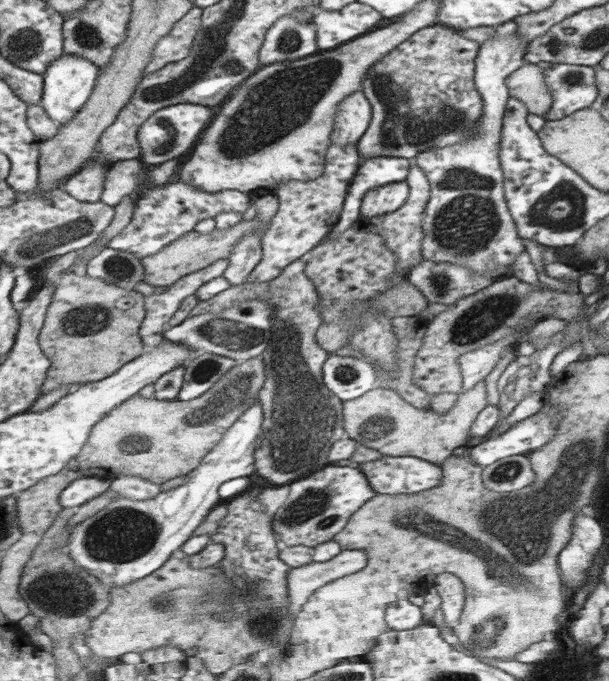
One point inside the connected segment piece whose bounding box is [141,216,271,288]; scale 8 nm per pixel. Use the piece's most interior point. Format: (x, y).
(194, 251)

